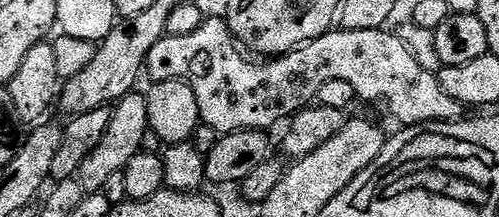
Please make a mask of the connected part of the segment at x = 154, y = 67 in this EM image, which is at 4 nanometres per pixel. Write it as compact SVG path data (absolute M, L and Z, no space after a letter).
M208 18L196 31L189 33L189 37L164 37L161 41L157 41L157 45L153 45L153 49L147 58L145 75L146 78L151 78L150 82L152 84L164 83L170 79L176 79L182 83L187 83L189 89L193 91L193 97L197 99L197 109L199 110L199 118L202 126L213 129L221 137L224 135L232 135L239 131L270 132L270 127L277 126L282 119L287 121L298 115L299 112L306 111L308 107L312 106L312 104L318 100L321 89L325 89L325 85L329 85L333 81L345 81L349 85L353 85L356 96L358 96L360 100L364 99L367 103L380 103L380 105L383 106L397 122L404 123L407 127L415 127L418 123L435 123L438 119L449 118L450 115L457 110L455 100L450 99L450 97L443 92L436 76L423 71L421 65L419 65L411 55L411 48L399 38L398 34L391 33L390 35L389 32L390 30L387 29L380 29L378 31L345 31L342 29L332 29L328 31L327 34L322 35L321 38L314 39L311 43L306 43L303 47L300 47L299 50L291 51L287 55L272 58L270 61L252 61L242 50L237 49L235 38L231 36L231 31L227 28L227 24L222 18Z

